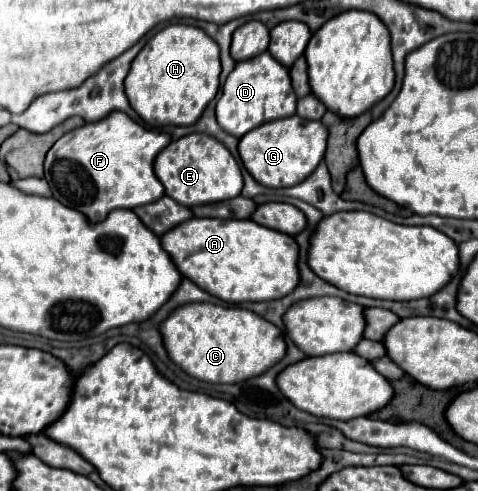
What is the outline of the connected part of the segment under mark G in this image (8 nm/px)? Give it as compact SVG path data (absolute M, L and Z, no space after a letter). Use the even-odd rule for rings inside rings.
M297 114L273 122L265 122L239 140L239 156L247 172L263 186L283 188L305 180L323 160L327 144L327 128L319 120L303 120Z

